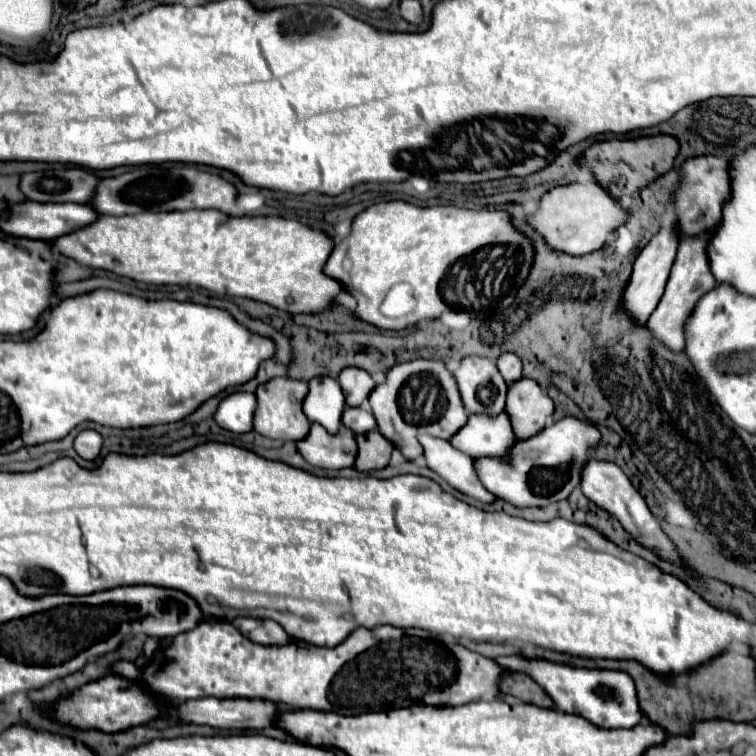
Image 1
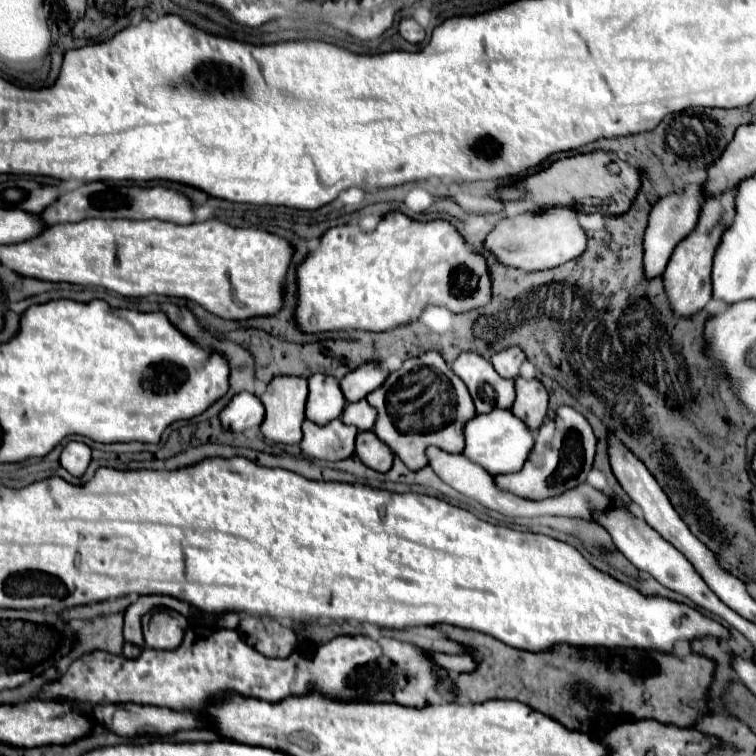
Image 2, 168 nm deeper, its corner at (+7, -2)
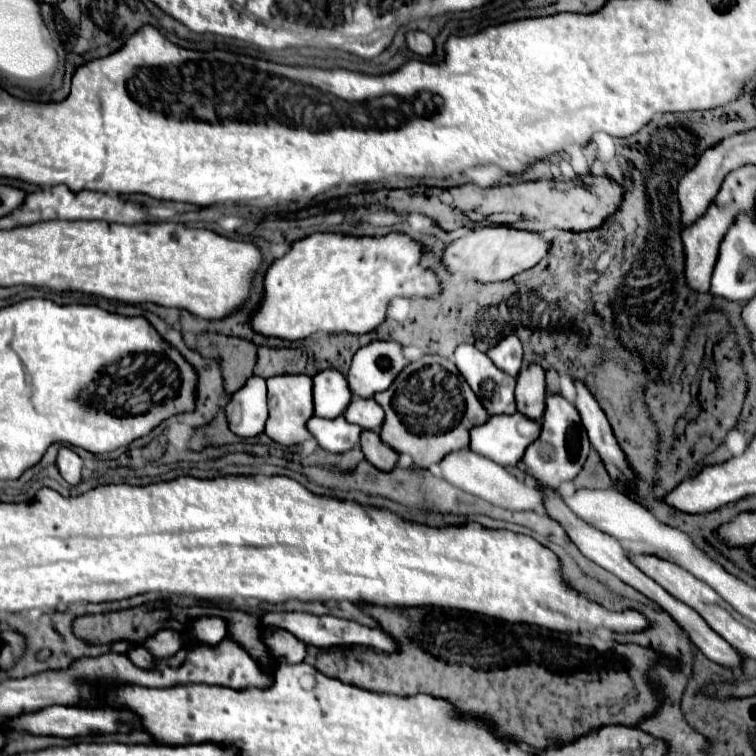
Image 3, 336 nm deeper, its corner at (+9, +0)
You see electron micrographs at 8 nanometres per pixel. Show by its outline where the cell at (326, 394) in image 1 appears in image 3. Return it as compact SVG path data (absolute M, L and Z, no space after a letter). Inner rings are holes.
M325 369L313 377L313 399L315 415L333 419L343 415L347 405L353 399L347 377L335 369Z

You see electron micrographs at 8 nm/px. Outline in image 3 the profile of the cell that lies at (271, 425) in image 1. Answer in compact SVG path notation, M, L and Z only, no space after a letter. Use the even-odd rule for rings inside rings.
M279 375L267 379L269 389L269 419L265 433L281 445L297 445L313 435L307 429L307 421L313 417L313 383L309 375Z

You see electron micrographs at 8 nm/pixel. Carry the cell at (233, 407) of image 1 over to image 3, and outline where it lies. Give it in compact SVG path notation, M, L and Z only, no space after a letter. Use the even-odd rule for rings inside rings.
M249 377L247 383L231 395L227 407L229 429L239 437L263 433L267 421L267 385L261 377Z

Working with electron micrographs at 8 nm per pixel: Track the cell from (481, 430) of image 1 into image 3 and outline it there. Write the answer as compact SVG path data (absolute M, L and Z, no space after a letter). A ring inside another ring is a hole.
M521 413L513 415L495 415L489 417L485 425L471 429L471 451L495 461L501 467L513 467L521 461L525 449L539 437L541 433L541 421L533 421Z

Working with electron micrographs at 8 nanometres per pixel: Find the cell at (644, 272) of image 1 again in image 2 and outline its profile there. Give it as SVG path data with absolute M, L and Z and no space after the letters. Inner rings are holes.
M689 185L681 195L667 195L655 203L643 239L643 275L647 281L653 281L663 275L675 245L695 229L701 201L703 201L701 185Z

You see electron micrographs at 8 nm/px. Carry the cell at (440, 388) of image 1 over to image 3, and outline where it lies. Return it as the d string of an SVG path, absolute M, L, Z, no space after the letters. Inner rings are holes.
M427 355L417 363L407 365L399 377L393 381L393 385L385 393L377 393L377 403L385 411L385 425L381 427L381 439L393 447L397 453L407 453L413 457L413 463L421 469L427 469L429 465L439 463L445 453L467 449L469 447L469 431L475 425L483 425L489 415L477 395L471 391L467 381L457 371L455 363L437 355Z

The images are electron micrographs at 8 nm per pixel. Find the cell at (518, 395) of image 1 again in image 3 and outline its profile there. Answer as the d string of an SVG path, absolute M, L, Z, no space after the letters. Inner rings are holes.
M531 363L517 375L517 411L533 421L539 421L545 411L545 371L541 365Z

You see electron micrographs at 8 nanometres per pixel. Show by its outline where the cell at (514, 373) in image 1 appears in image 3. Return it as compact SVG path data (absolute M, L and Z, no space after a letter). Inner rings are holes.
M509 335L503 341L499 341L495 347L491 347L487 351L487 355L489 355L489 359L493 359L493 363L499 369L517 377L517 373L521 369L521 361L523 361L523 347L515 335Z

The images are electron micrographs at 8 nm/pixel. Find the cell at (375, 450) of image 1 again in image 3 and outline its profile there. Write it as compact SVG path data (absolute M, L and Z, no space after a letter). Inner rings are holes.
M375 431L361 433L361 451L365 459L381 471L391 471L399 459L399 453L385 445Z

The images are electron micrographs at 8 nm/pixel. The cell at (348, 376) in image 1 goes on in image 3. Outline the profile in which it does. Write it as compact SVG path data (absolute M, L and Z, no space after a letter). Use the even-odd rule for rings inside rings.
M371 341L353 357L347 375L349 387L357 397L373 397L375 393L391 387L403 365L401 345L395 341Z

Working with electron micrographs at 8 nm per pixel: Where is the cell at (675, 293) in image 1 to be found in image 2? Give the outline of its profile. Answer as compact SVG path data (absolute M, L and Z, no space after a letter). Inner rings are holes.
M727 191L713 199L705 199L701 205L697 227L675 247L669 265L663 275L663 291L669 301L669 309L679 319L689 319L699 313L711 299L711 261L715 247L721 241L723 231L733 223L735 215L735 191Z

